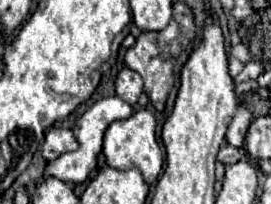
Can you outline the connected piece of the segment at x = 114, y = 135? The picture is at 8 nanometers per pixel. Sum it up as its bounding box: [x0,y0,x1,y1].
[102,110,164,186]

